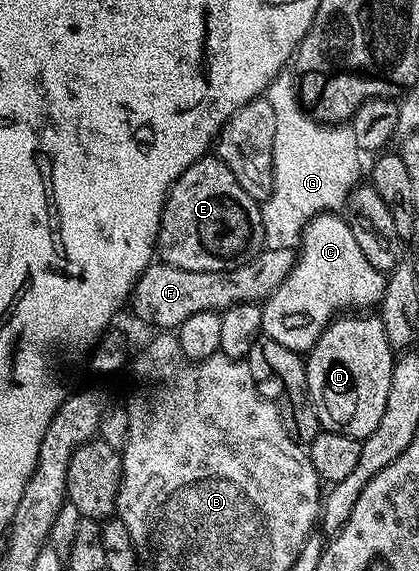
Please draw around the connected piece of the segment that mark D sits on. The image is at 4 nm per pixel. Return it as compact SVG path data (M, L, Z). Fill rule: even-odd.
M342 315L331 321L305 358L306 390L310 393L310 402L314 404L319 426L327 433L366 438L379 426L380 417L384 412L396 351L388 343L388 335L384 335L381 316L366 316L370 315Z

